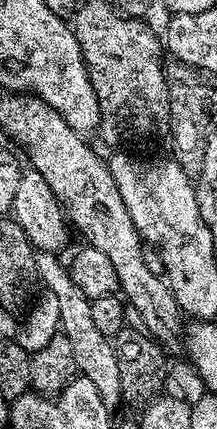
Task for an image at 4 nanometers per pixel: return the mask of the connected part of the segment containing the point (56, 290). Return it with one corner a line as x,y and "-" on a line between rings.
36,251
35,268
40,275
39,283
44,284
52,291
51,299
54,301
54,312
60,315
59,331
63,332
66,338
70,338
70,346
74,346
74,362
79,375
90,378
94,386
98,389
98,395
102,397
102,402
110,410
121,407
120,383
118,382
118,354
116,345
106,334
100,333
94,323
94,317
90,311
92,301
78,286
74,286
72,273
60,261
61,257
55,252

